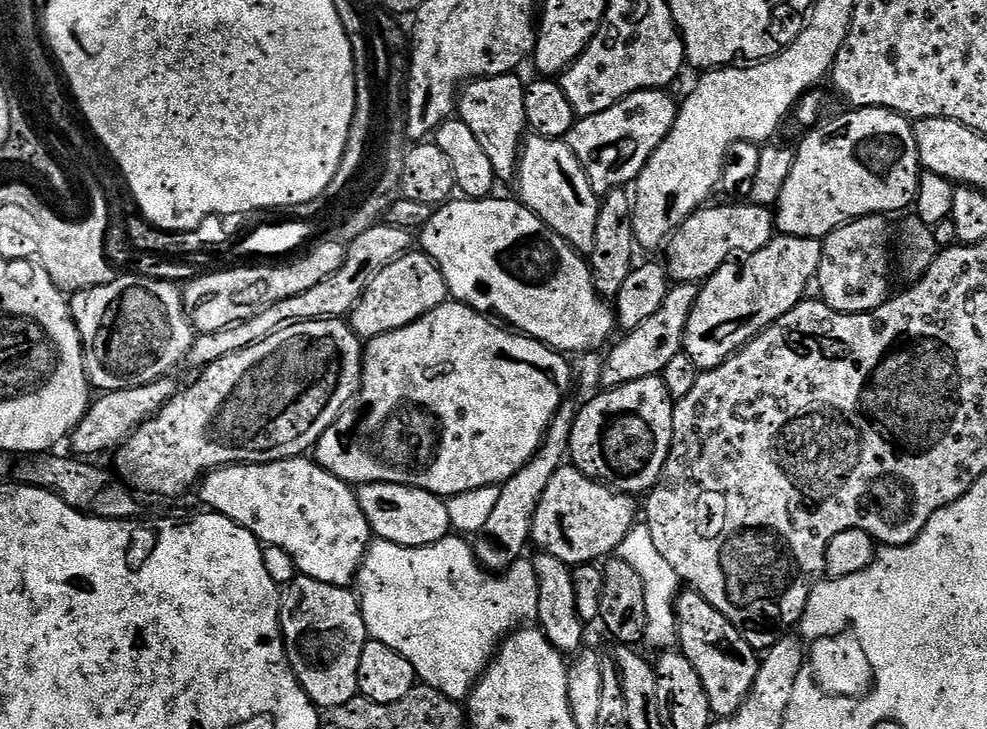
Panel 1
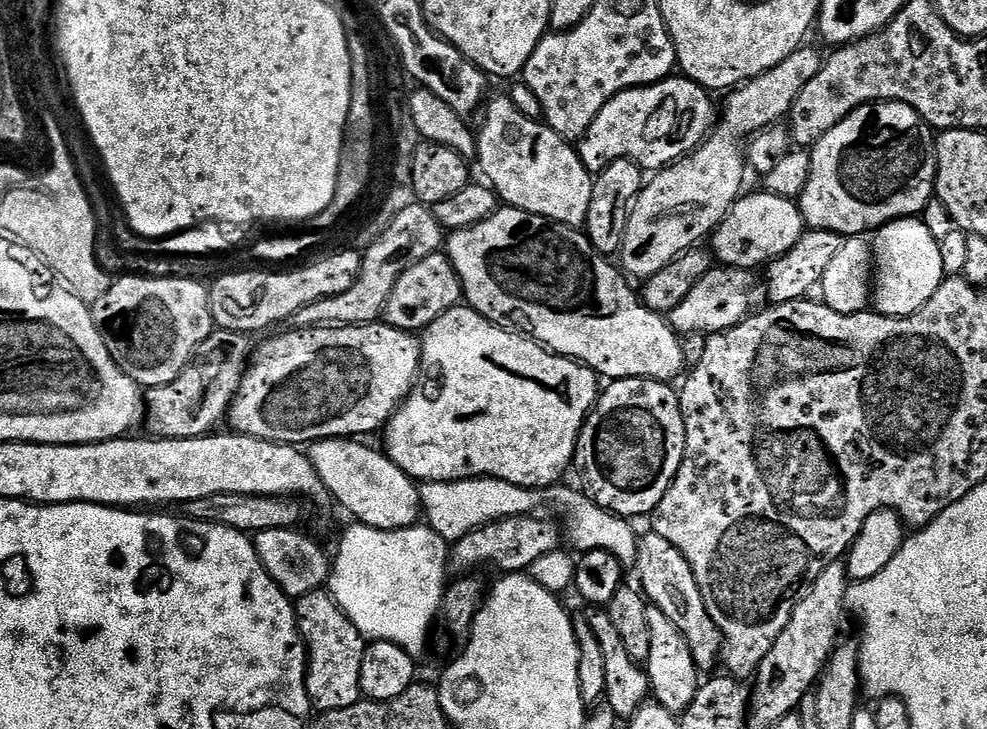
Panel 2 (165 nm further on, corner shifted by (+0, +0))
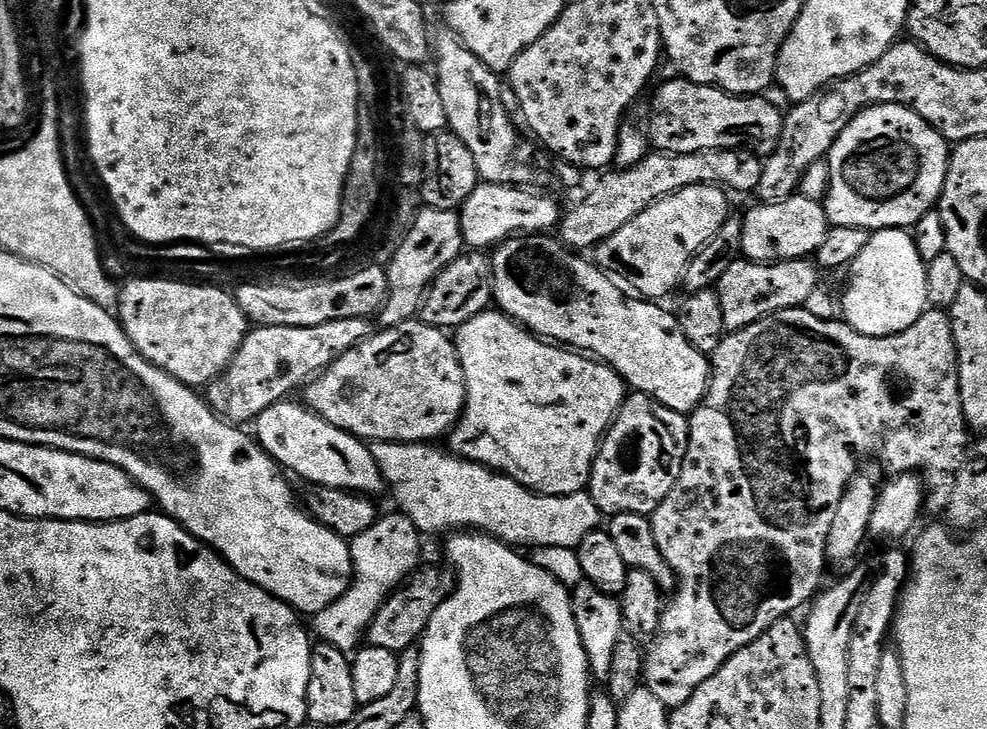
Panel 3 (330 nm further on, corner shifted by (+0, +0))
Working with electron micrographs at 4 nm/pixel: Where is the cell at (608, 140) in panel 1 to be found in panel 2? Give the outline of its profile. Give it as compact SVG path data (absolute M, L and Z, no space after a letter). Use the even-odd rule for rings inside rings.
M673 74L658 84L646 84L642 88L627 88L620 92L590 122L586 134L578 141L580 161L593 174L606 170L610 162L632 160L649 173L655 174L662 168L676 163L688 153L696 151L708 139L718 120L718 108L712 105L709 89L696 84L683 74Z

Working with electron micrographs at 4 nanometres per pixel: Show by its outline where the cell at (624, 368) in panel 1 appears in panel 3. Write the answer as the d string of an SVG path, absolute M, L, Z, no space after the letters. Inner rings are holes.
M747 258L736 260L734 266L722 274L718 285L725 329L736 332L762 318L773 316L775 312L801 307L818 287L816 272L817 265L808 258L779 262L753 262Z

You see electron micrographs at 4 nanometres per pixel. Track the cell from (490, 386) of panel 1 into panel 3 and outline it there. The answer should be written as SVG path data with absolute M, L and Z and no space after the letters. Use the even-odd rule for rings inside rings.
M489 310L470 318L461 328L455 329L454 343L456 351L460 354L460 364L464 368L464 381L468 391L468 400L464 404L464 413L460 415L460 421L456 427L448 433L446 443L451 451L462 460L472 460L475 464L483 464L497 473L509 476L514 482L518 482L523 488L530 492L537 492L540 496L569 496L575 492L582 492L587 489L588 479L592 476L592 467L596 451L600 448L600 441L604 439L612 421L620 413L626 399L626 385L609 364L601 364L595 358L589 358L575 350L569 350L564 346L553 346L549 341L533 336L527 328L516 323L510 316L504 315L499 310Z

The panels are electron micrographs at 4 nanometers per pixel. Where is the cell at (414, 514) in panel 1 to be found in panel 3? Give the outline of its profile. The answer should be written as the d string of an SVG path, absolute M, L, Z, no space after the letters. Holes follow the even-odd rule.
M281 402L270 406L254 422L254 429L256 428L256 432L254 431L255 439L260 447L280 465L281 469L287 470L289 473L297 472L302 479L308 480L304 482L312 486L321 484L338 490L365 494L377 494L376 492L381 491L383 493L385 491L384 475L378 466L378 462L374 462L374 454L365 441L358 436L352 436L346 430L342 430L330 422L326 422L318 413L313 412L301 403L292 403Z

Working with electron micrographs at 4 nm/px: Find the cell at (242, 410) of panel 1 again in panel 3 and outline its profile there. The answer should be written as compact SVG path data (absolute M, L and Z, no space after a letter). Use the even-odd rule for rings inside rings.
M417 318L407 320L404 324L399 324L397 328L385 328L373 331L369 340L363 340L358 346L346 350L346 354L338 357L329 368L321 372L311 384L307 385L302 392L303 403L313 412L316 412L325 420L342 430L346 430L352 436L358 436L365 442L395 442L397 444L418 444L421 442L436 442L436 439L447 437L448 433L456 427L460 421L460 415L464 413L464 404L468 400L468 391L464 381L464 368L460 364L460 354L456 351L456 345L450 339L447 331L439 328L432 328Z

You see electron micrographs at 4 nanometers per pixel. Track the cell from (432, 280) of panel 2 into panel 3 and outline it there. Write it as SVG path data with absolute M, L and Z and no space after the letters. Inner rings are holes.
M468 250L436 276L420 305L418 316L432 328L455 330L470 322L470 318L489 311L493 300L491 259L483 251Z

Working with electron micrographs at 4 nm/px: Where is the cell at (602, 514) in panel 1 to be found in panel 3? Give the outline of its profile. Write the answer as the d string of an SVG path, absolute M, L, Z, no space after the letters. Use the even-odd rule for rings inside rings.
M423 568L413 572L406 583L397 588L378 610L366 633L367 643L371 647L399 654L413 647L423 637L430 618L434 618L434 610L442 606L442 602L451 594L454 587L453 577L448 577L442 569Z

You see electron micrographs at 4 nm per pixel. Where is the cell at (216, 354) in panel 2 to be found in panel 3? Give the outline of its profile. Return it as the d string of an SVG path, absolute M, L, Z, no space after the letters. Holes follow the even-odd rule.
M338 318L322 326L256 326L245 336L231 364L207 385L206 399L222 420L248 426L270 406L287 401L291 392L299 393L346 350L369 340L374 324L368 318Z

